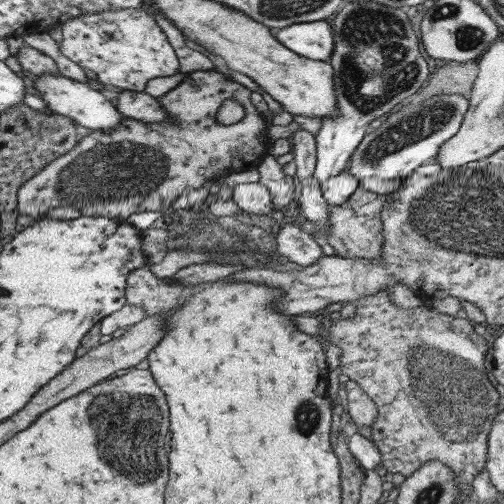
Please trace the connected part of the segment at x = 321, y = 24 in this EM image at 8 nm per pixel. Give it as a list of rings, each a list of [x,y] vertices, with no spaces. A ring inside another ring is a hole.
[[[324,20],[290,24],[274,31],[275,40],[296,55],[327,61],[333,52],[332,27]]]

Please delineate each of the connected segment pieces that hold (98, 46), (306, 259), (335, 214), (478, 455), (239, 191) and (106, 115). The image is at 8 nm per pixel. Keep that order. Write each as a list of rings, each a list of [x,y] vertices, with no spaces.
[[[143,8],[111,9],[83,13],[59,24],[59,52],[99,83],[127,91],[143,92],[145,83],[178,72],[178,60],[168,42],[167,30],[158,26]]]
[[[277,222],[276,250],[291,262],[301,267],[309,266],[322,255],[320,246],[309,237],[309,233],[301,231],[301,227],[293,223]]]
[[[357,186],[353,194],[341,206],[327,204],[327,209],[329,209],[327,223],[331,225],[331,232],[327,234],[325,240],[334,250],[334,254],[343,256],[343,258],[365,258],[365,260],[379,258],[384,240],[383,234],[381,234],[380,212],[385,202],[386,195],[367,192]]]
[[[377,289],[372,296],[354,302],[353,318],[329,320],[324,339],[341,350],[340,373],[355,381],[378,409],[370,426],[371,440],[382,456],[384,468],[407,477],[427,460],[439,460],[458,477],[456,500],[473,496],[471,482],[485,468],[486,438],[493,418],[499,412],[499,394],[485,376],[483,362],[487,346],[473,332],[473,323],[453,315],[431,310],[424,304],[417,308],[397,308],[387,289]]]
[[[247,182],[229,188],[232,200],[243,213],[258,214],[263,218],[271,217],[277,210],[273,209],[267,188],[259,182]]]
[[[39,74],[32,80],[32,86],[37,89],[39,98],[47,103],[47,107],[55,114],[66,116],[79,127],[89,128],[93,131],[107,131],[119,128],[124,116],[117,111],[113,101],[107,100],[103,94],[88,88],[86,83],[81,83],[61,74]]]

